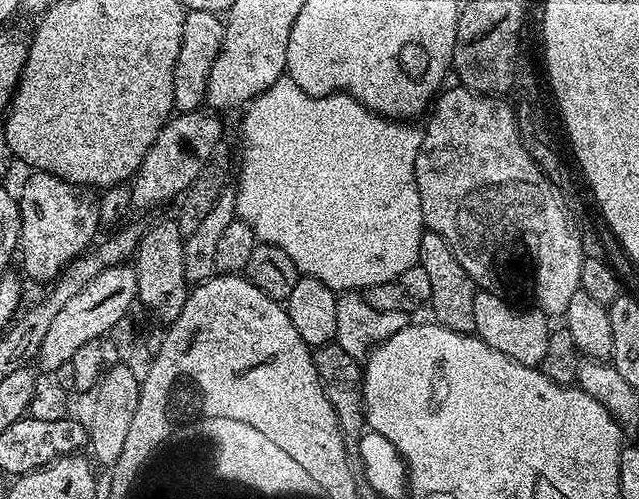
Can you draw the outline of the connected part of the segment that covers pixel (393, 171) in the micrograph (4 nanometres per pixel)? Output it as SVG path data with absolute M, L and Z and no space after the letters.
M289 77L277 80L273 86L252 99L243 113L243 156L240 159L238 156L237 159L239 187L234 188L235 214L249 225L249 229L253 229L259 243L272 243L277 245L277 249L285 249L285 253L289 253L293 265L299 270L300 276L313 277L329 285L329 289L336 293L359 291L382 283L394 283L401 277L401 273L405 273L405 269L418 264L419 246L425 228L421 213L421 197L417 193L415 166L423 133L418 126L414 127L414 122L386 119L384 115L370 111L365 104L359 103L352 95L346 93L307 95Z

